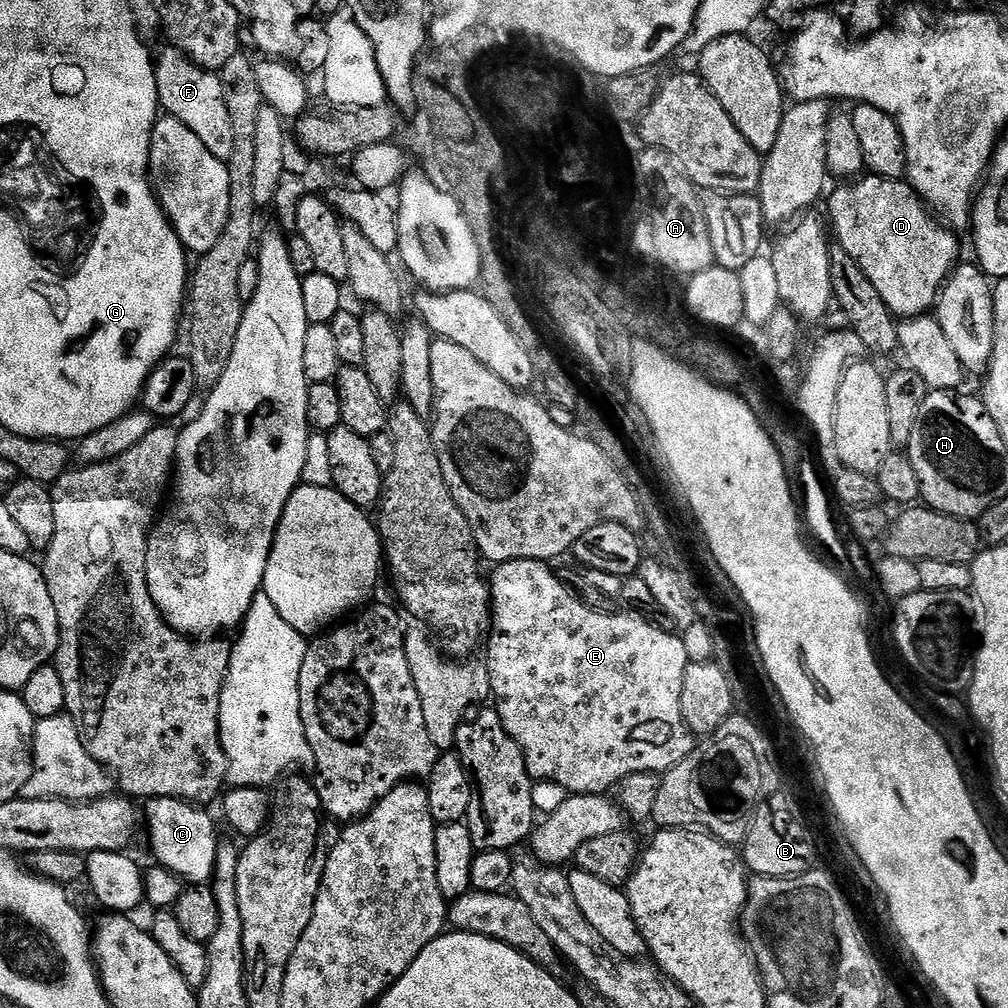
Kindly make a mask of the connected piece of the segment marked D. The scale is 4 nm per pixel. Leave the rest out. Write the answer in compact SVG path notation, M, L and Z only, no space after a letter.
M864 174L851 182L841 184L844 184L841 188L833 190L832 197L831 192L827 197L828 216L832 219L830 232L835 243L842 250L846 250L846 254L850 254L850 258L854 258L858 266L862 266L862 274L870 278L874 290L878 290L882 302L886 302L893 316L915 318L931 313L940 298L940 291L944 289L944 283L956 271L962 260L960 244L956 241L957 233L951 227L943 228L931 216L933 213L926 207L916 189L904 180Z

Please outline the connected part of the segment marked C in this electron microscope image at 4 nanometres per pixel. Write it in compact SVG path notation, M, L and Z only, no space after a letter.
M158 798L147 801L142 816L146 824L148 820L148 844L156 855L155 863L159 867L169 868L189 885L211 881L221 841L216 840L216 824L208 810L186 800Z

